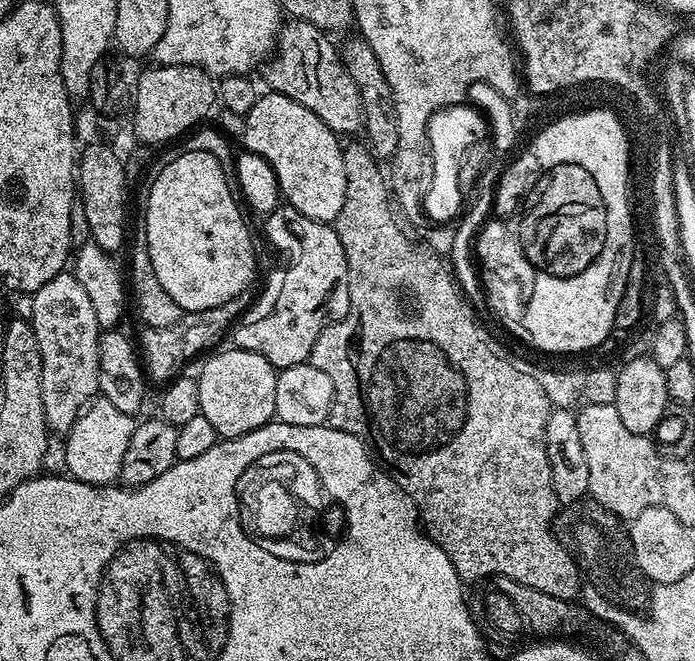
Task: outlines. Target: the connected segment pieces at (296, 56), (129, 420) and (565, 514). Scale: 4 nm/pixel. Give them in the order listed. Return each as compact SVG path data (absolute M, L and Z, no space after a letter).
M289 19L276 37L274 55L263 69L267 87L286 98L294 98L298 106L306 106L310 114L318 114L331 132L359 133L364 127L364 107L358 86L346 70L341 53L332 45L333 37L305 20Z
M95 399L80 414L74 426L66 434L64 462L67 473L73 479L87 484L108 486L115 483L120 477L122 459L125 457L126 447L133 436L135 425L133 417L118 410L108 400Z
M585 498L575 504L561 507L554 521L556 539L580 566L593 585L625 610L644 610L648 607L650 584L644 571L636 565L632 540L621 517Z

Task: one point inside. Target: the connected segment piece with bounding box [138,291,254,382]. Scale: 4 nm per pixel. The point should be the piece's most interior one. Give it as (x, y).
(166, 350)

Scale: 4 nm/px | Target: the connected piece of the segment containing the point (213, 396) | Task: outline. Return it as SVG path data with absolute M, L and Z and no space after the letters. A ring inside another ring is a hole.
M228 346L225 352L219 352L212 354L217 356L207 357L209 360L205 362L196 380L200 415L209 420L210 426L214 426L217 437L250 434L250 430L266 426L276 415L274 386L277 369L266 362L262 354L254 354L250 350Z

